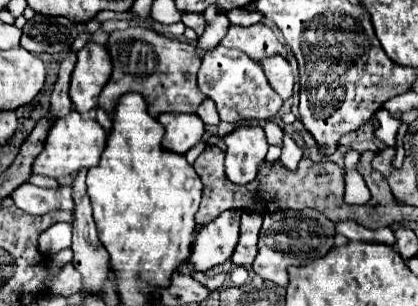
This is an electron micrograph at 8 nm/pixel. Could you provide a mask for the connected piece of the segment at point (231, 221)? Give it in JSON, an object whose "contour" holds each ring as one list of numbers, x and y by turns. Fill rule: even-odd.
{"contour":[[231,209,209,221,197,233,189,263,195,265,199,271,207,271,215,265,225,263,231,257,239,239,239,219,241,211]]}

